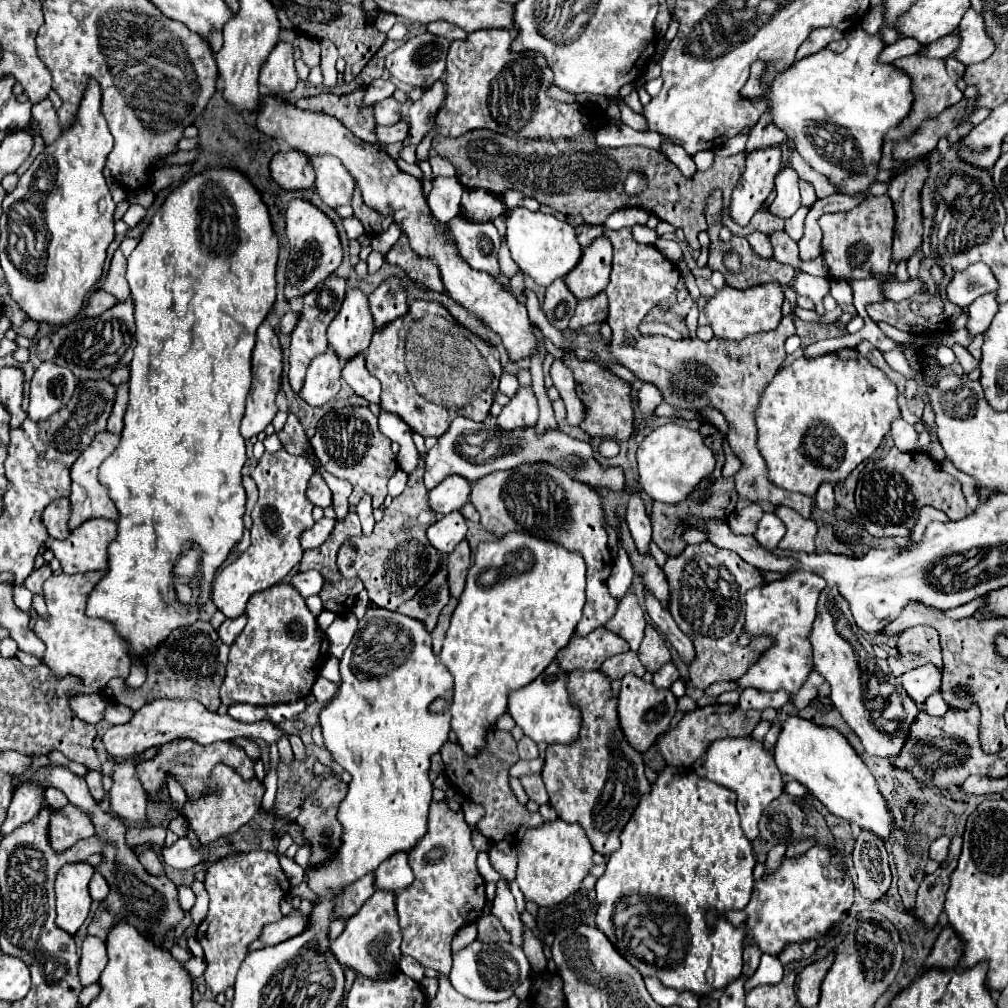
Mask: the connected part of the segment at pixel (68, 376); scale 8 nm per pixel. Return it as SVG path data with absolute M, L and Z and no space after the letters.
M51 361L41 363L31 379L29 419L47 421L59 409L63 409L75 391L75 375L67 367L59 367Z

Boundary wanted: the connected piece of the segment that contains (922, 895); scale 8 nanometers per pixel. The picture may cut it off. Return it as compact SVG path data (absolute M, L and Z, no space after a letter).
M953 837L947 859L939 865L939 869L931 875L925 875L919 891L917 891L917 903L915 903L915 915L927 923L927 927L933 927L937 923L939 913L943 911L945 893L949 889L949 877L953 869L957 867L957 859L961 853L961 837Z

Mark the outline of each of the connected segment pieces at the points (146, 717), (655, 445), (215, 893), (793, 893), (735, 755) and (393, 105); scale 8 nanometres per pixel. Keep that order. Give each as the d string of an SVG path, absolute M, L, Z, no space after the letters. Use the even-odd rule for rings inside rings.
M157 699L147 705L143 705L131 721L123 725L113 725L105 731L103 745L105 749L115 757L133 757L137 753L143 753L149 747L161 747L173 739L193 739L201 745L209 745L215 741L229 741L235 737L259 737L267 743L277 743L281 737L287 737L287 733L281 727L275 727L271 721L259 721L259 723L241 723L229 715L219 715L207 711L199 701L169 701L169 699Z
M665 423L649 433L637 449L637 461L643 491L663 503L681 503L715 469L715 453L703 443L701 433L679 423Z
M273 851L233 853L209 867L205 887L211 903L205 921L197 927L197 939L205 951L205 981L217 995L235 983L237 971L247 955L249 943L261 933L261 927L283 919L279 903L289 891L289 881Z
M811 847L807 853L803 853L797 859L785 859L775 875L765 875L761 881L757 881L747 909L731 911L727 913L727 919L733 925L739 925L741 919L745 919L749 925L747 943L755 941L761 947L761 951L779 955L787 943L793 943L793 941L803 943L807 939L813 939L815 933L823 935L835 921L839 921L839 917L845 911L849 911L851 903L853 903L853 881L847 875L847 871L841 867L841 861L833 863L831 853L825 847Z
M751 737L745 739L719 739L711 743L711 749L705 751L693 765L693 773L699 777L709 777L717 785L723 785L737 793L737 809L741 815L741 827L749 841L759 837L759 819L773 799L783 793L783 775L777 771L773 753L763 749L763 745Z
M393 97L375 103L375 121L379 125L395 125L399 119L401 119L399 105Z

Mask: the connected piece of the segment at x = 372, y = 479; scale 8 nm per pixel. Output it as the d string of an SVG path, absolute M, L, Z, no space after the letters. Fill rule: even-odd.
M345 407L327 411L327 415L317 423L317 433L311 439L311 447L319 457L319 463L323 463L325 471L353 485L353 495L349 499L351 505L357 505L365 493L373 497L373 507L383 505L387 495L387 481L397 469L397 459L391 451L391 441L379 431L377 417L369 407Z

